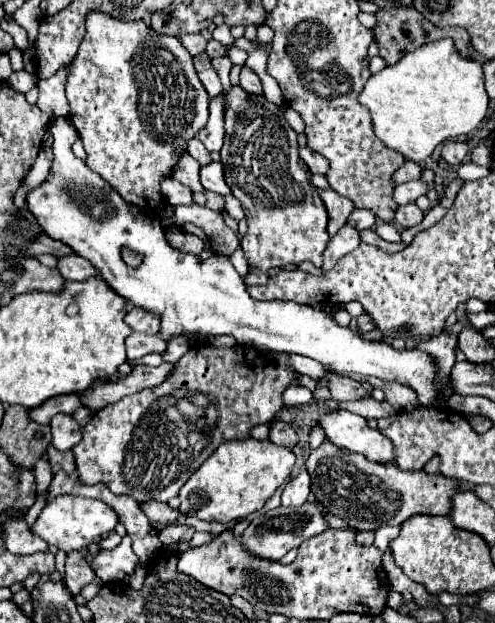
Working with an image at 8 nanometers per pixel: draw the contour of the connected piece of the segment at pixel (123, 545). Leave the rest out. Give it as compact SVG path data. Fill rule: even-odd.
M125 535L115 549L99 551L93 557L91 567L101 581L109 583L109 581L127 581L129 575L135 571L137 563L139 557L131 549L131 537Z

